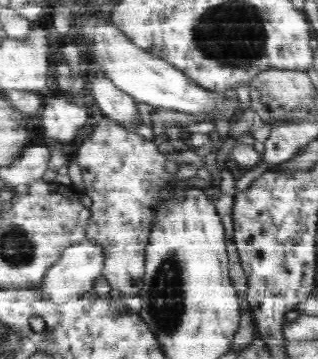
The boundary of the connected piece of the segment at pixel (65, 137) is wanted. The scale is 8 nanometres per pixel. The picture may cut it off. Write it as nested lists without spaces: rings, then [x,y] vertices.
[[[46,93],[45,103],[40,110],[43,113],[43,127],[47,137],[53,137],[61,143],[73,141],[79,129],[90,122],[87,108],[75,104],[67,97],[54,97]]]

